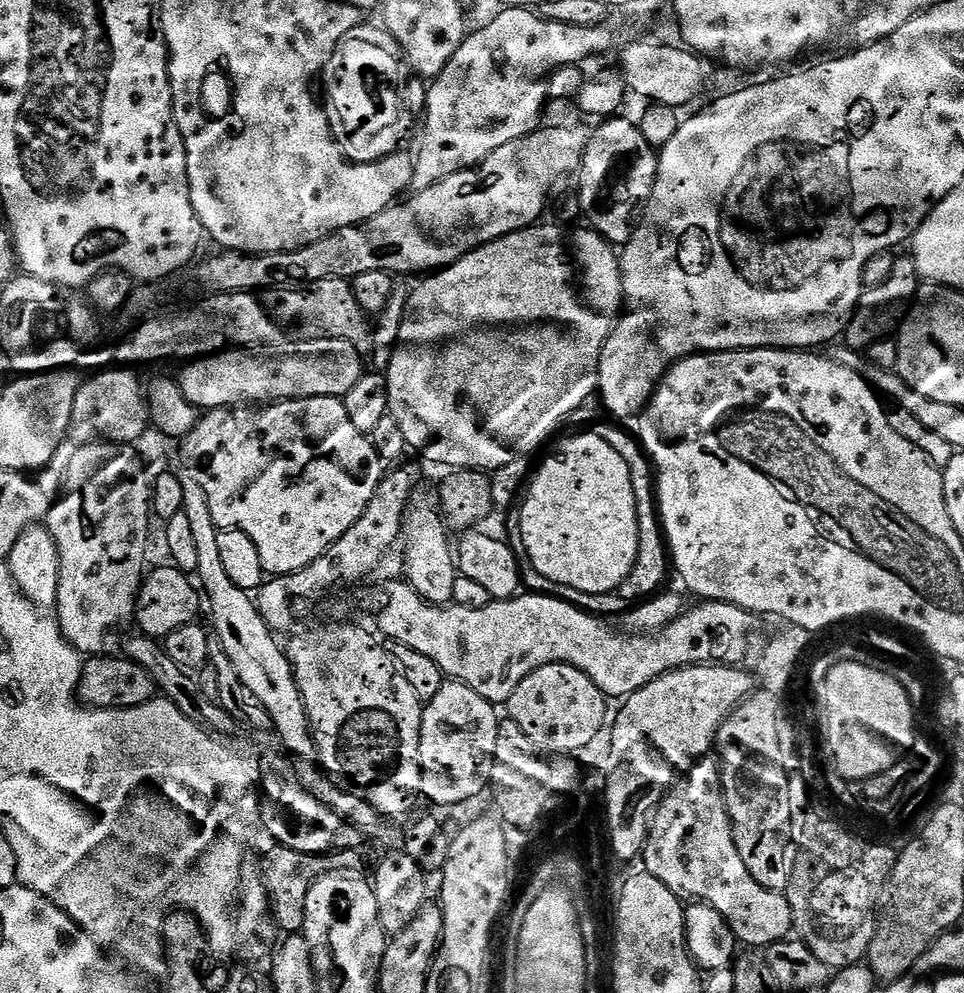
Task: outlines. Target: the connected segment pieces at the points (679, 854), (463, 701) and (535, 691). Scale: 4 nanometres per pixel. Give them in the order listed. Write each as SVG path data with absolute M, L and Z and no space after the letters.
M715 759L697 760L668 789L652 817L652 829L648 831L648 840L644 843L643 860L643 871L662 881L675 896L689 896L689 901L714 906L726 918L737 941L749 949L767 949L793 931L792 910L787 895L762 886L753 878L750 870L746 870L746 862L742 862L742 854L738 854L732 833L732 819L724 808L724 797L720 791L720 765Z
M445 682L442 690L424 704L420 731L423 799L432 804L464 804L491 785L501 721L496 712L494 705L474 694L470 686L455 682Z
M547 664L538 670L534 670L522 682L518 682L518 690L509 698L506 705L507 715L518 725L530 743L537 749L548 754L576 754L580 752L600 731L605 731L604 715L607 714L606 697L603 692L594 686L594 682L582 670L578 670L569 664Z

